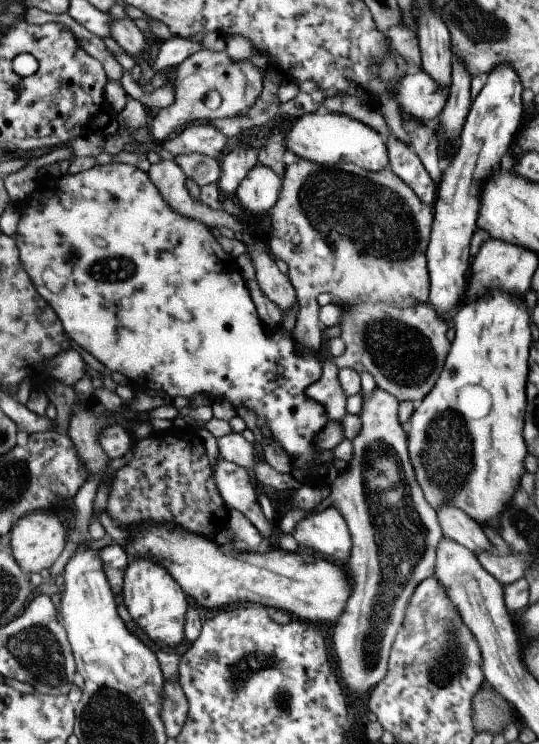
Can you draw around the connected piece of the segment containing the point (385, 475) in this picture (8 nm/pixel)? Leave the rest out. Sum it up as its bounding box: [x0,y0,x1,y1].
[275,386,445,703]

